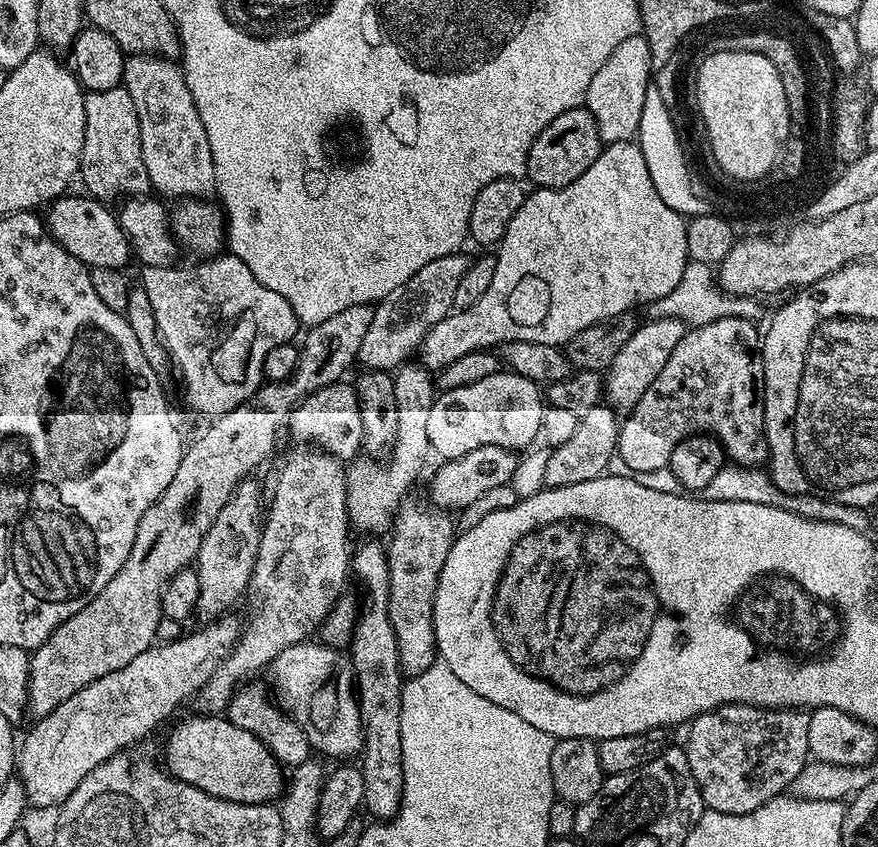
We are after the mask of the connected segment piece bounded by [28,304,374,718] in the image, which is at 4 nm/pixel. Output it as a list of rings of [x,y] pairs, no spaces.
[[[355,304],[348,306],[346,310],[338,310],[334,318],[326,318],[326,322],[318,322],[307,329],[304,336],[304,344],[299,345],[300,357],[294,374],[279,382],[264,382],[256,389],[254,395],[244,404],[237,404],[234,410],[215,417],[212,424],[196,441],[189,443],[184,449],[182,462],[178,462],[178,470],[174,473],[174,479],[170,486],[162,490],[158,502],[142,514],[142,522],[138,522],[138,534],[122,570],[102,586],[102,594],[94,598],[78,614],[66,618],[62,626],[58,626],[31,653],[28,662],[28,712],[33,717],[39,718],[50,714],[70,694],[78,694],[82,686],[90,686],[98,678],[106,674],[114,674],[114,670],[122,670],[129,662],[134,662],[138,654],[142,654],[157,643],[156,631],[159,620],[162,617],[162,594],[174,574],[178,570],[189,567],[195,561],[198,550],[218,514],[230,502],[230,498],[236,495],[236,489],[249,479],[248,476],[272,451],[276,448],[276,439],[280,432],[285,431],[288,423],[288,415],[292,410],[312,393],[324,389],[330,384],[341,383],[345,379],[344,371],[353,363],[357,363],[362,338],[366,338],[366,330],[370,330],[372,321],[373,305]]]

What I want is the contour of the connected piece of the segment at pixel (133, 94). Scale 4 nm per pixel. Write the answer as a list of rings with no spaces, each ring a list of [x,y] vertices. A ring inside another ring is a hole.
[[[129,55],[124,62],[122,87],[130,94],[130,98],[134,98],[134,110],[138,110],[142,158],[146,162],[146,174],[151,191],[161,192],[156,194],[161,197],[169,196],[173,202],[180,202],[185,198],[207,197],[207,192],[211,193],[216,186],[214,158],[210,154],[206,126],[202,126],[202,118],[198,118],[198,110],[194,106],[190,86],[186,86],[181,65],[176,60],[165,60],[162,56]]]

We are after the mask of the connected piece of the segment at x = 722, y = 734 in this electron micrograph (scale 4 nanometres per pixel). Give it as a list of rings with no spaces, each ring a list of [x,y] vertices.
[[[721,704],[687,725],[688,741],[682,744],[690,762],[690,774],[704,799],[704,807],[718,814],[750,814],[775,796],[791,789],[794,778],[809,763],[809,713],[798,708],[759,708],[753,704]]]

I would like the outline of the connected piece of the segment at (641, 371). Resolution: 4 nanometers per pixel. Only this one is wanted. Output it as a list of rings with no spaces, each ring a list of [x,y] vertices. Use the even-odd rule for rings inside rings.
[[[648,318],[648,321],[637,323],[634,334],[630,336],[630,342],[618,350],[614,362],[606,370],[606,379],[604,381],[604,396],[606,403],[613,412],[617,414],[627,414],[632,411],[634,406],[650,390],[650,382],[662,374],[662,366],[674,354],[674,346],[682,342],[686,331],[686,326],[678,318]]]

